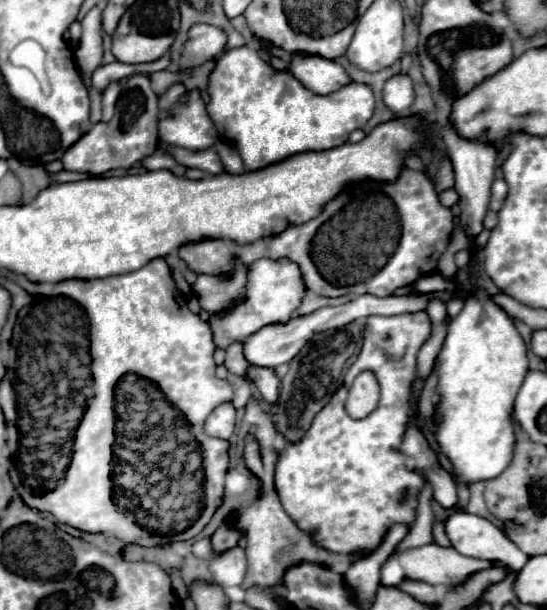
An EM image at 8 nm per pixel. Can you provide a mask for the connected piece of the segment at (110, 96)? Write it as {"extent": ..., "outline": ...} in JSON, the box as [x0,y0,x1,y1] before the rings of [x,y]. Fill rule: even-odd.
{"extent":[103,80,121,122],"outline":[[[113,80],[105,90],[103,90],[103,120],[109,122],[109,118],[113,116],[113,110],[115,110],[115,102],[117,102],[117,96],[121,92],[121,82],[119,80]]]}

